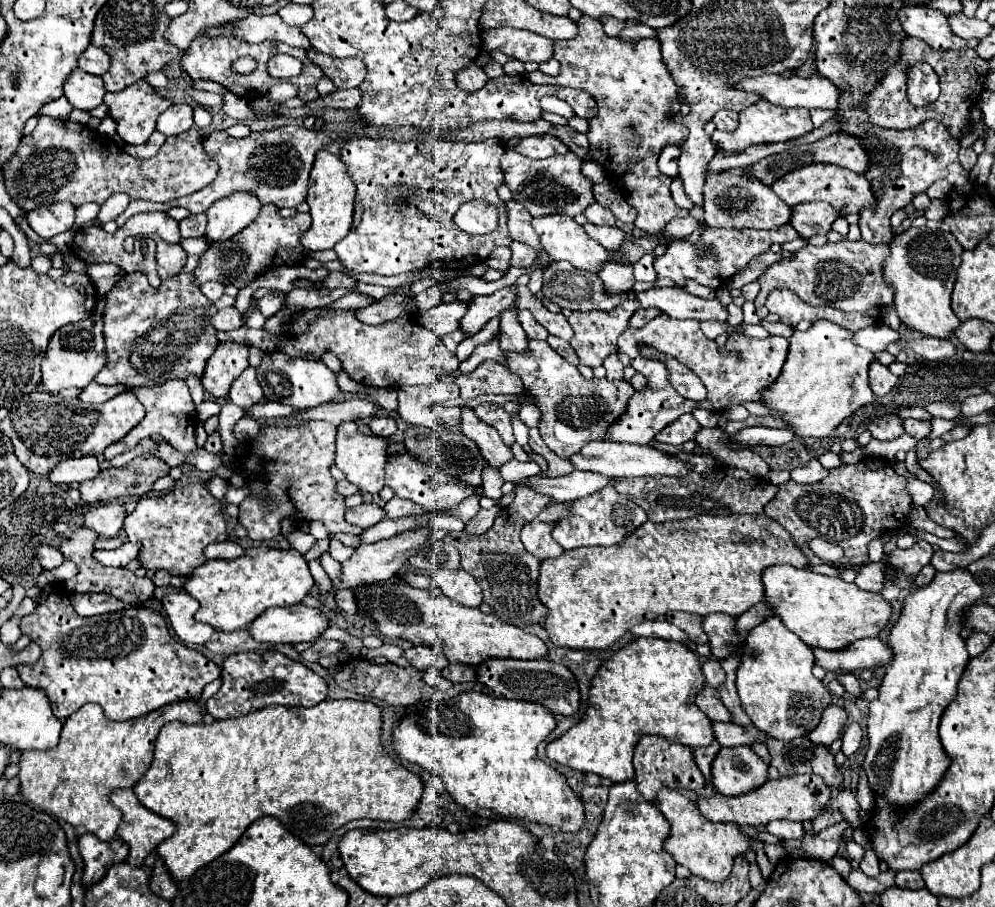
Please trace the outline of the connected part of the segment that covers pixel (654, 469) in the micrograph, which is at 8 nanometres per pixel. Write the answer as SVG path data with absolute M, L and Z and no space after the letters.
M592 441L586 449L580 449L570 457L574 461L576 471L592 471L602 473L608 477L642 477L642 475L686 475L688 469L682 461L662 451L656 451L648 445L622 445L622 443L608 443L608 441Z

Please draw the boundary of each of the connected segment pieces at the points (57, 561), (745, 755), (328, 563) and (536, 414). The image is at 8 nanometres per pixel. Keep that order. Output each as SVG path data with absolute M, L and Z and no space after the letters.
M42 543L38 547L38 561L40 561L40 565L42 565L44 571L49 571L53 570L54 567L58 567L58 565L62 565L64 559L62 559L62 553L58 549Z
M742 745L742 747L734 747L734 749L726 749L722 747L716 755L716 759L712 761L712 785L718 793L722 795L740 795L740 793L746 793L746 791L752 791L756 787L760 787L768 777L768 765L764 763L762 757L758 757L748 745Z
M324 553L324 555L320 557L320 563L322 563L324 571L328 573L328 577L330 577L330 581L332 581L332 593L338 593L338 589L340 589L340 585L338 585L340 563L338 563L338 561L334 561L334 559L332 559L328 553Z
M522 403L522 407L520 407L520 419L524 421L524 425L536 427L538 419L540 419L540 411L534 409L534 405L530 405L530 403Z

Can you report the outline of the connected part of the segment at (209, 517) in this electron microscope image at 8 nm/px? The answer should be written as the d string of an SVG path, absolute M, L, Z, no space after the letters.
M202 483L178 487L176 491L166 495L140 499L136 511L126 517L124 531L128 541L142 543L138 559L146 569L166 569L170 575L180 577L188 577L196 567L206 561L206 545L226 541L226 521L222 513L222 503L212 497Z

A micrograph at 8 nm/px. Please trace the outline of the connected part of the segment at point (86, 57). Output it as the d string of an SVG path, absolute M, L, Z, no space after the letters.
M88 45L88 49L82 53L82 57L78 57L78 67L92 75L104 75L110 67L110 57L104 49Z

